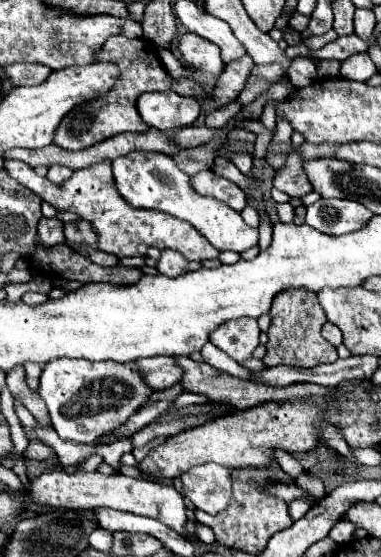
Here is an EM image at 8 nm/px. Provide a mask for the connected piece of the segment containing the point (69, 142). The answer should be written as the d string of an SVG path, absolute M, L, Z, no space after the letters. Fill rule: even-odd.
M111 35L103 43L99 53L95 53L95 61L111 61L119 67L121 75L117 77L115 87L109 89L103 97L93 97L91 105L87 101L87 103L73 107L61 119L61 123L55 131L55 143L63 149L81 151L81 149L87 149L95 143L101 143L101 141L117 135L117 133L127 133L127 131L145 133L145 131L149 131L147 123L141 121L141 117L137 113L137 99L145 91L165 91L165 89L169 89L169 83L171 83L171 77L161 67L161 61L155 51L157 49L151 43L147 43L145 39L129 39L125 35Z

